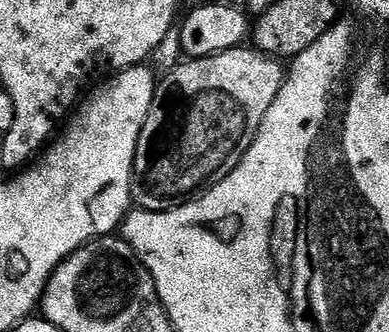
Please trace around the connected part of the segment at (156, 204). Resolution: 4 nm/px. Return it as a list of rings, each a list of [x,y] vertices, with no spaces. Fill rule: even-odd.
[[[243,46],[199,60],[186,58],[169,69],[157,85],[144,130],[140,130],[134,159],[134,181],[130,187],[133,207],[143,212],[170,212],[224,182],[252,146],[260,122],[264,122],[264,114],[268,114],[268,106],[272,106],[276,94],[280,94],[284,68],[278,64],[281,63],[275,57],[253,46]]]

